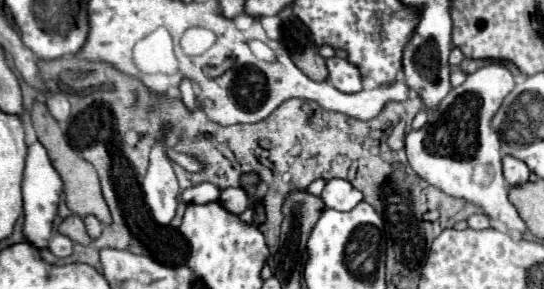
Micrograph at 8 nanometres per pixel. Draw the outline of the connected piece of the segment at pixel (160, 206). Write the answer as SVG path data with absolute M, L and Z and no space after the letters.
M156 144L150 154L150 168L142 188L154 220L162 226L168 226L176 214L180 188L166 150L160 144Z

